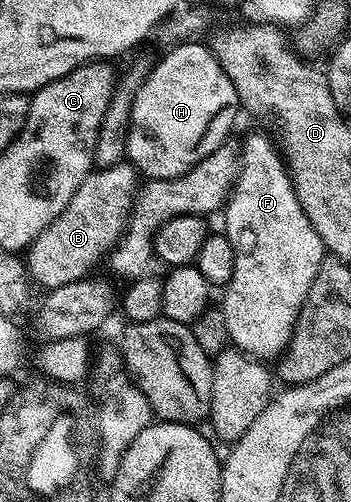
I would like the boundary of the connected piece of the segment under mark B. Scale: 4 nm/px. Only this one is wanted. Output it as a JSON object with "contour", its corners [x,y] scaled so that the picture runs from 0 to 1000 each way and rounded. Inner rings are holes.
{"contour":[[[370,325],[282,333],[256,345],[231,365],[231,373],[219,373],[208,396],[197,396],[185,420],[174,420],[174,428],[162,428],[162,436],[151,436],[151,444],[140,444],[140,452],[128,452],[128,460],[117,460],[111,474],[74,498],[71,526],[85,558],[105,560],[125,568],[125,578],[142,580],[185,564],[234,560],[251,550],[262,542],[259,534],[291,512],[296,518],[350,478],[350,468],[362,462],[362,442],[373,438],[373,416],[385,410],[385,386],[399,369],[390,339]]]}

